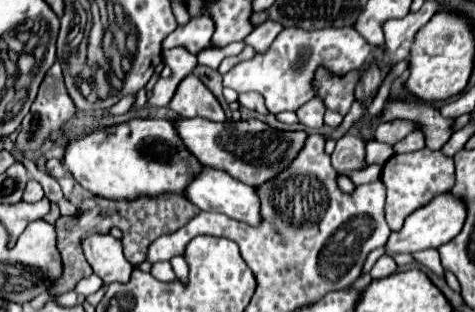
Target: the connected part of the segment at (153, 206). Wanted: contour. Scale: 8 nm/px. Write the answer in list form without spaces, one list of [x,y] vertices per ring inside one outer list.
[[[162,194],[162,196],[142,196],[138,200],[128,200],[128,202],[116,202],[116,200],[102,200],[98,196],[94,198],[86,198],[82,200],[82,204],[78,206],[78,212],[74,216],[60,216],[54,226],[56,226],[56,244],[58,244],[58,252],[62,258],[62,276],[50,286],[50,296],[60,296],[64,292],[70,292],[76,288],[76,284],[82,278],[88,278],[92,274],[84,252],[82,252],[82,240],[84,236],[92,236],[92,234],[108,234],[112,226],[120,228],[124,232],[124,236],[140,236],[140,264],[146,260],[146,248],[164,234],[176,232],[178,228],[182,228],[184,224],[190,222],[190,218],[194,218],[200,210],[194,208],[194,204],[190,204],[184,196],[180,194]]]

